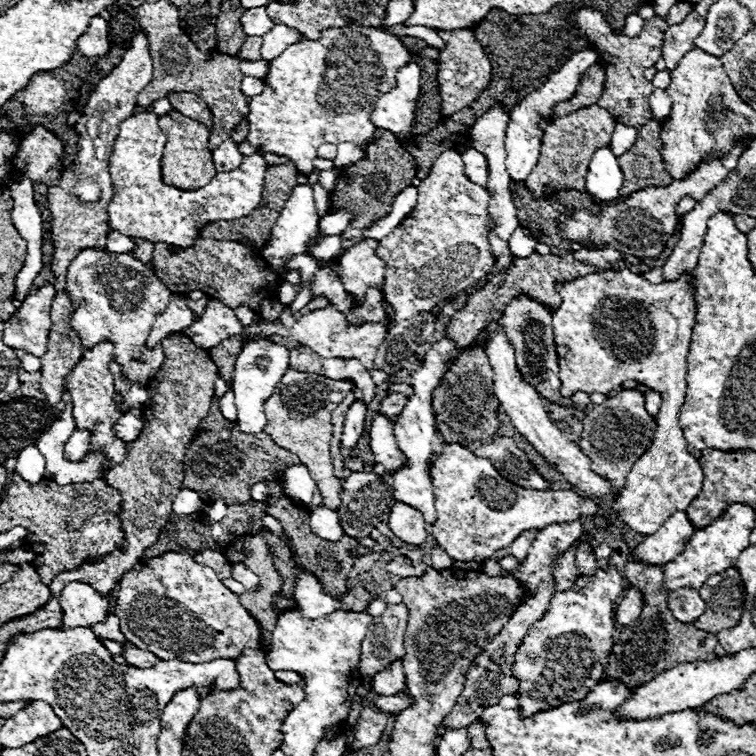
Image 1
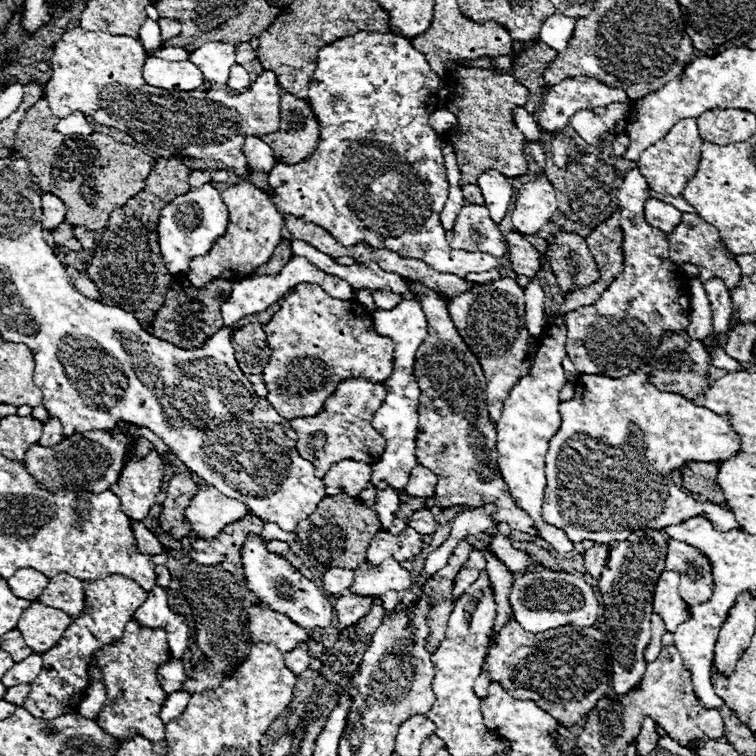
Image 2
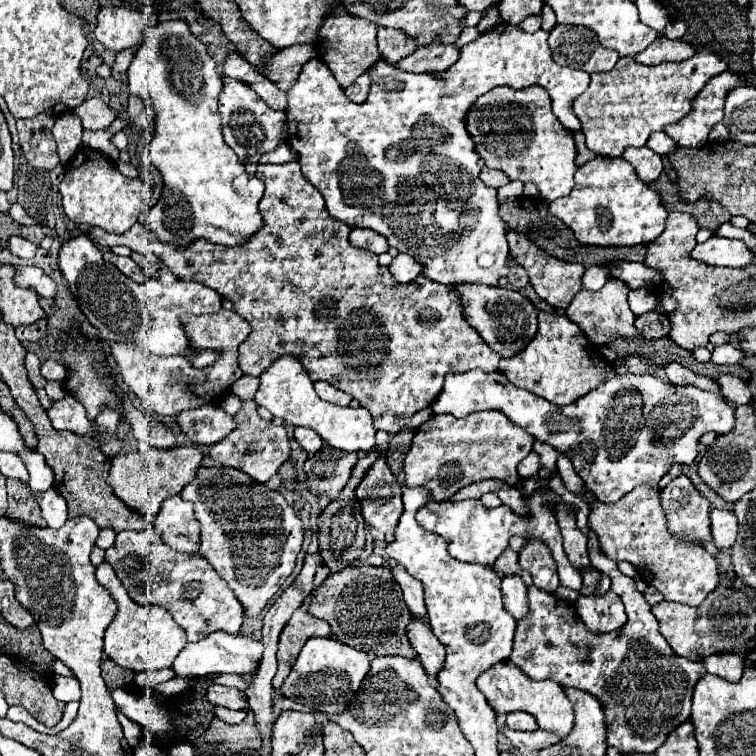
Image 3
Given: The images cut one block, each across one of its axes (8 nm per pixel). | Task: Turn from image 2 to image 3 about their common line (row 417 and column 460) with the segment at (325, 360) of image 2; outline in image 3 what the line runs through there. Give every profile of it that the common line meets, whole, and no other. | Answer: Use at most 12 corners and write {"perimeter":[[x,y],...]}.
{"perimeter":[[452,286],[502,358],[536,336],[538,310],[502,286]]}

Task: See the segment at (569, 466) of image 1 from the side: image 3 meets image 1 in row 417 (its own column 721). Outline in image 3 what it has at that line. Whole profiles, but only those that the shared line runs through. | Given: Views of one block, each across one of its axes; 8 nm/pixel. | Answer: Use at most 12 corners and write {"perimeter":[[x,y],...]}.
{"perimeter":[[714,508],[712,540],[716,548],[734,544],[738,522],[734,512]]}

